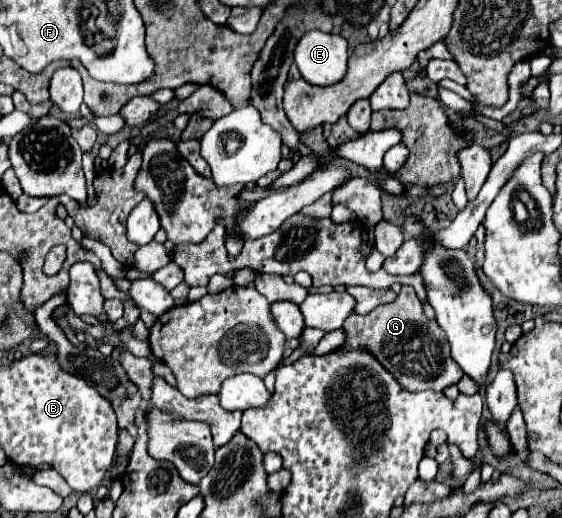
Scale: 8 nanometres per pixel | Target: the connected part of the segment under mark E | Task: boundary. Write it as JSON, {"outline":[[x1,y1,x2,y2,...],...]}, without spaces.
{"outline":[[307,31,295,47,301,77,313,85,333,85,347,71,347,41,335,33]]}

